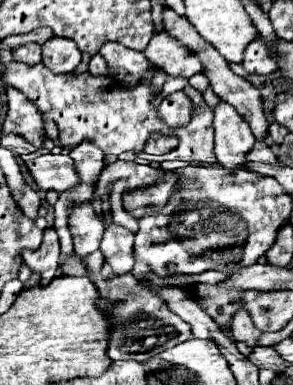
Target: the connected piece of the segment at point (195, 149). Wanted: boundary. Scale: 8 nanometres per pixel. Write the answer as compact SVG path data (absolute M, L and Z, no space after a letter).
M193 89L193 119L179 127L181 145L157 157L157 161L171 161L171 159L183 159L183 161L203 161L203 163L215 163L213 153L213 109L203 101L203 95Z

